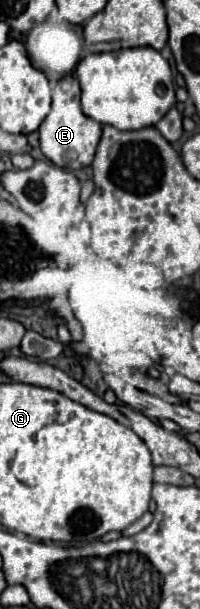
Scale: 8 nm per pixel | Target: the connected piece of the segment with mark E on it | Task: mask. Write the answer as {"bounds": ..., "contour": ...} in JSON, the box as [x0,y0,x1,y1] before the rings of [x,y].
{"bounds":[39,74,101,170],"contour":[[[73,74],[63,76],[55,90],[53,90],[53,104],[51,112],[39,126],[39,142],[41,142],[41,152],[51,160],[55,166],[61,166],[65,170],[79,170],[85,168],[93,162],[95,148],[101,140],[101,124],[91,120],[81,112],[79,104],[79,82]]]}

